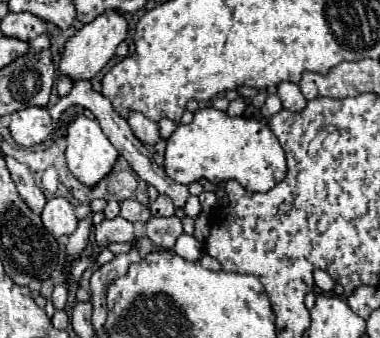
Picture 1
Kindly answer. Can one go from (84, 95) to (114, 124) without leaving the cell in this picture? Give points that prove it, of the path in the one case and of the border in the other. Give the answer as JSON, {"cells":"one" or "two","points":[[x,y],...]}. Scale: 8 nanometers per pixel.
{"cells":"one","points":[[101,107]]}

